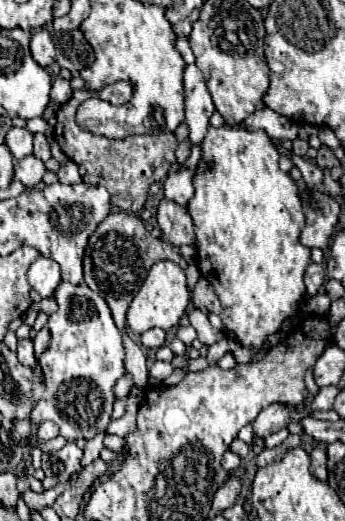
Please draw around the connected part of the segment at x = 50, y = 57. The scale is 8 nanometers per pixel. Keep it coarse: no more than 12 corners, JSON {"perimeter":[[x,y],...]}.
{"perimeter":[[48,30],[32,34],[32,58],[48,68],[56,60],[54,42]]}

